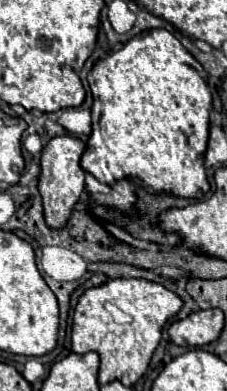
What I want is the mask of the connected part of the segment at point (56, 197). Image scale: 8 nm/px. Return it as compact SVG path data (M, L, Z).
M64 134L64 136L54 136L46 148L42 150L42 174L38 180L38 190L42 194L42 202L44 202L44 216L48 226L54 228L62 228L74 208L74 204L80 200L80 194L84 192L84 178L86 172L80 166L80 156L86 150L84 140Z

